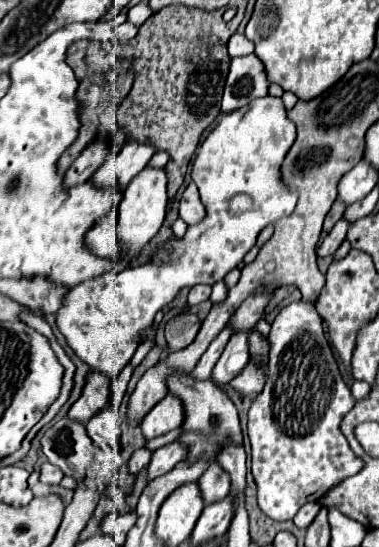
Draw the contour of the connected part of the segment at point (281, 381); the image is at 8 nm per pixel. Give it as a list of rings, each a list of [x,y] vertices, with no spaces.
[[[297,301],[281,309],[269,333],[269,363],[267,383],[261,395],[249,409],[249,441],[251,441],[251,471],[257,483],[257,497],[261,511],[273,521],[293,519],[295,513],[315,495],[325,495],[331,487],[363,469],[363,459],[357,457],[343,433],[339,431],[341,419],[351,411],[355,399],[349,385],[343,381],[331,345],[325,337],[323,319],[311,303]]]

